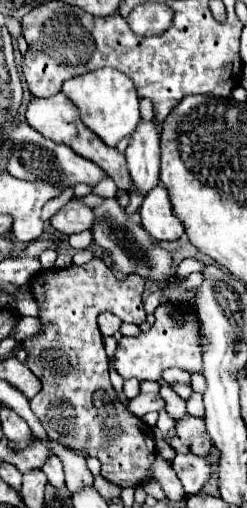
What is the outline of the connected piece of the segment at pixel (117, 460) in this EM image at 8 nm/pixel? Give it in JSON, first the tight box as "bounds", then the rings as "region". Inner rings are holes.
{"bounds":[21,258,155,488],"region":[[[93,258],[89,264],[83,266],[67,266],[67,268],[49,268],[45,272],[39,272],[29,278],[31,292],[35,296],[37,308],[39,308],[39,320],[41,330],[25,338],[21,346],[27,350],[27,366],[29,370],[41,380],[43,388],[41,392],[31,400],[31,410],[41,420],[47,436],[51,440],[57,440],[69,450],[81,452],[85,458],[99,458],[101,462],[101,476],[109,482],[127,488],[127,486],[139,486],[147,480],[151,480],[151,464],[155,462],[155,440],[153,430],[137,416],[133,416],[117,398],[117,392],[111,386],[109,380],[109,364],[107,354],[103,346],[103,336],[97,326],[97,316],[101,312],[118,312],[120,319],[125,323],[141,325],[145,322],[147,314],[143,310],[143,290],[145,280],[141,276],[125,276],[117,278],[115,272],[101,260]],[[67,358],[77,358],[73,362],[69,374],[67,374]]]}

